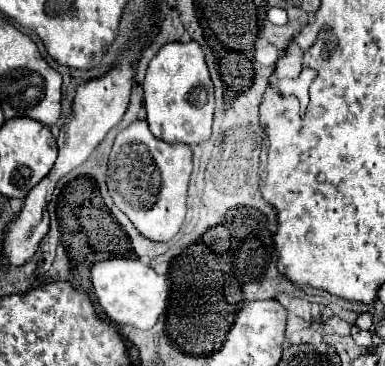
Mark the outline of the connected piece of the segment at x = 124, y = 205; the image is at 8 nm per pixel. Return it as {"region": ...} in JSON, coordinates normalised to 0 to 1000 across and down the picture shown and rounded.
{"region":[[[351,331],[325,347],[294,391],[278,462],[283,533],[377,653],[434,664],[465,637],[481,604],[496,462],[491,402],[475,391],[439,396],[387,358],[382,331]]]}

